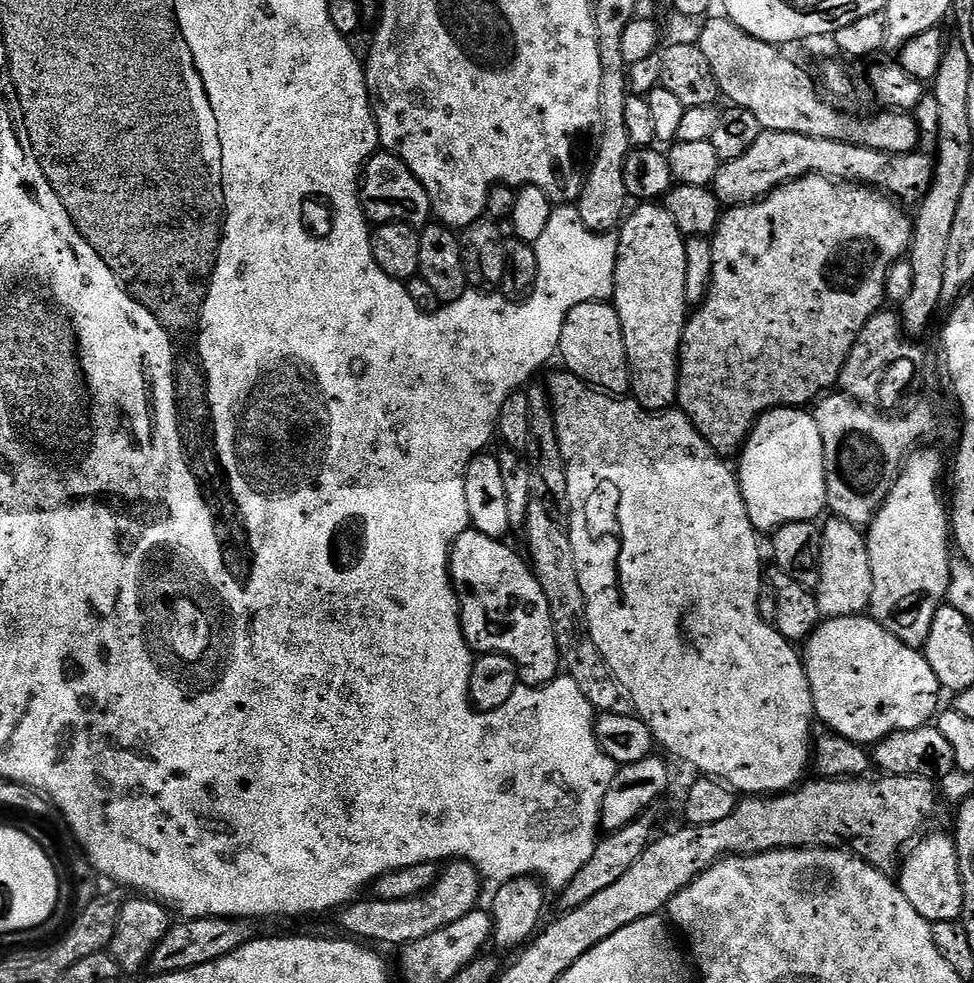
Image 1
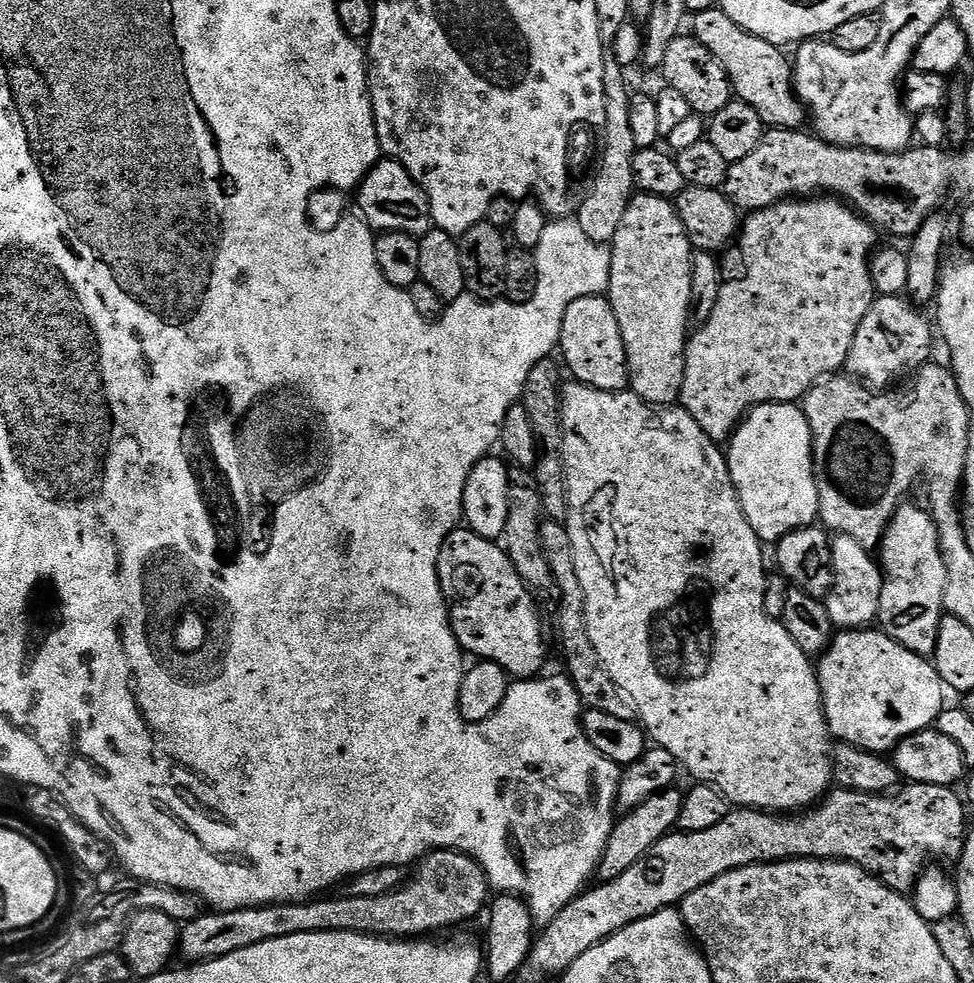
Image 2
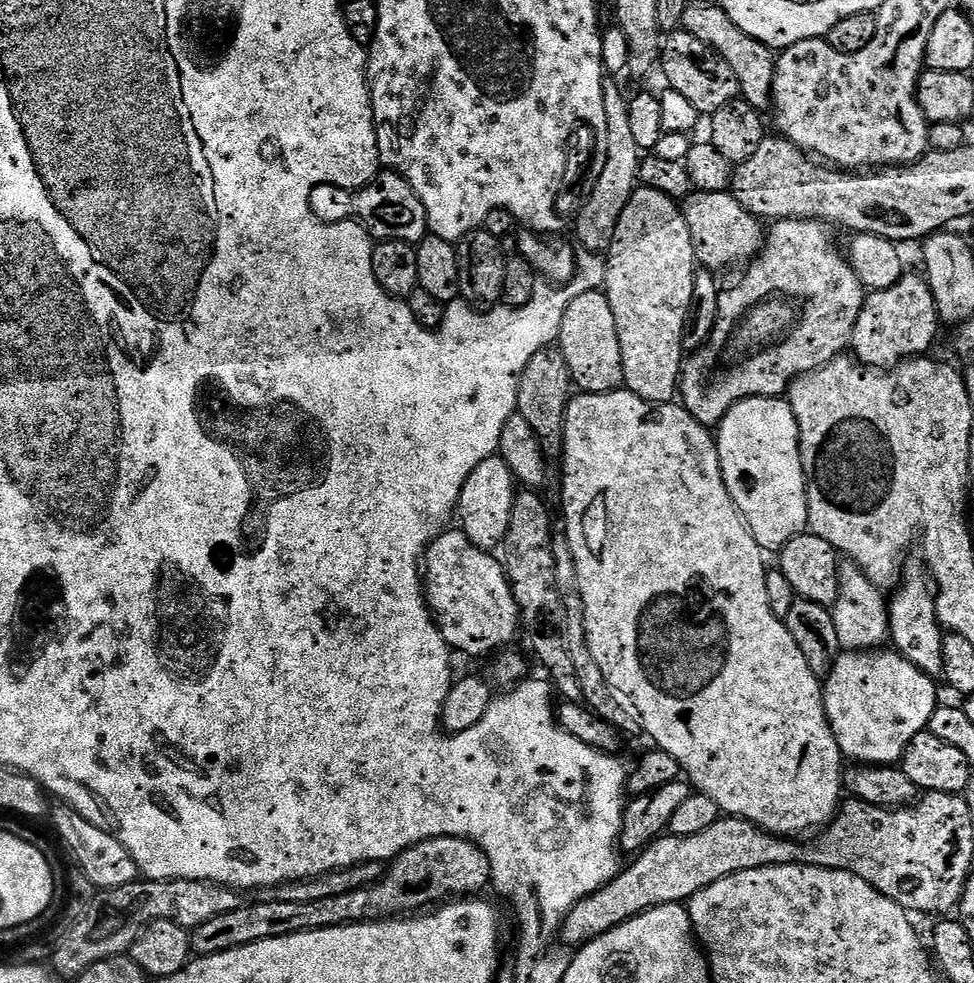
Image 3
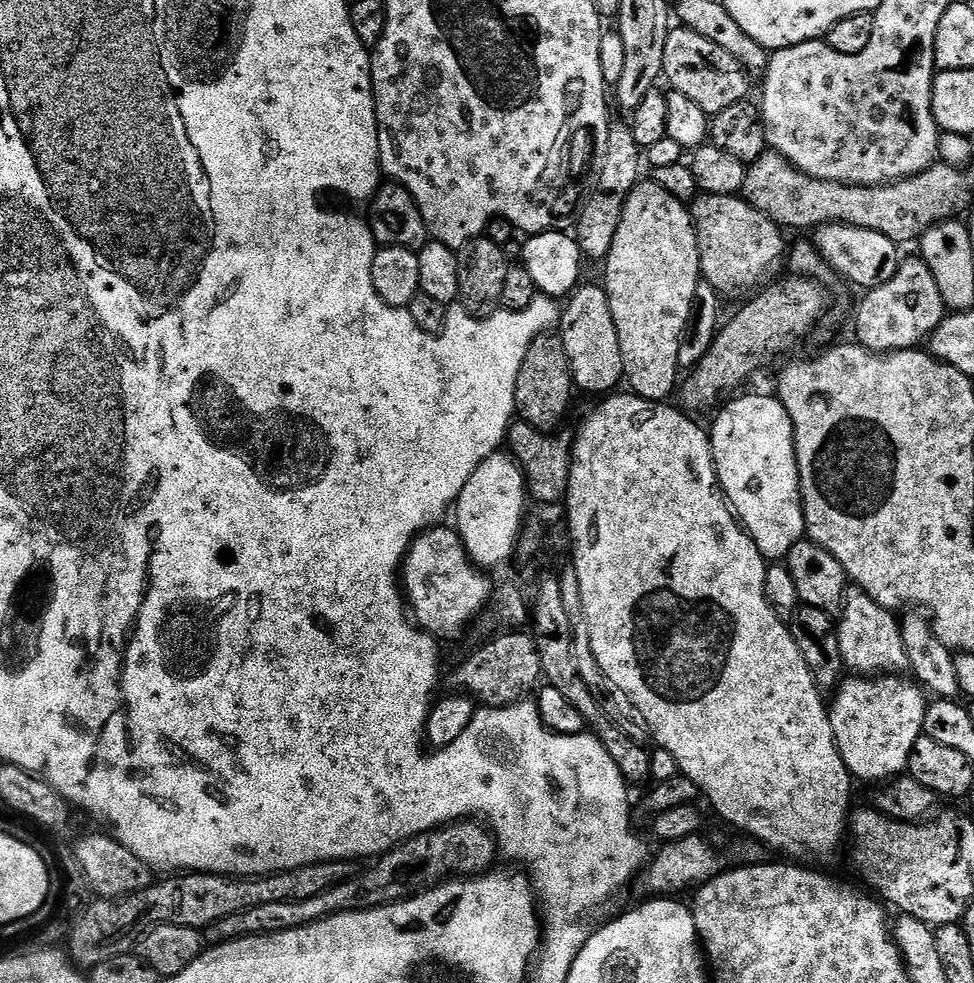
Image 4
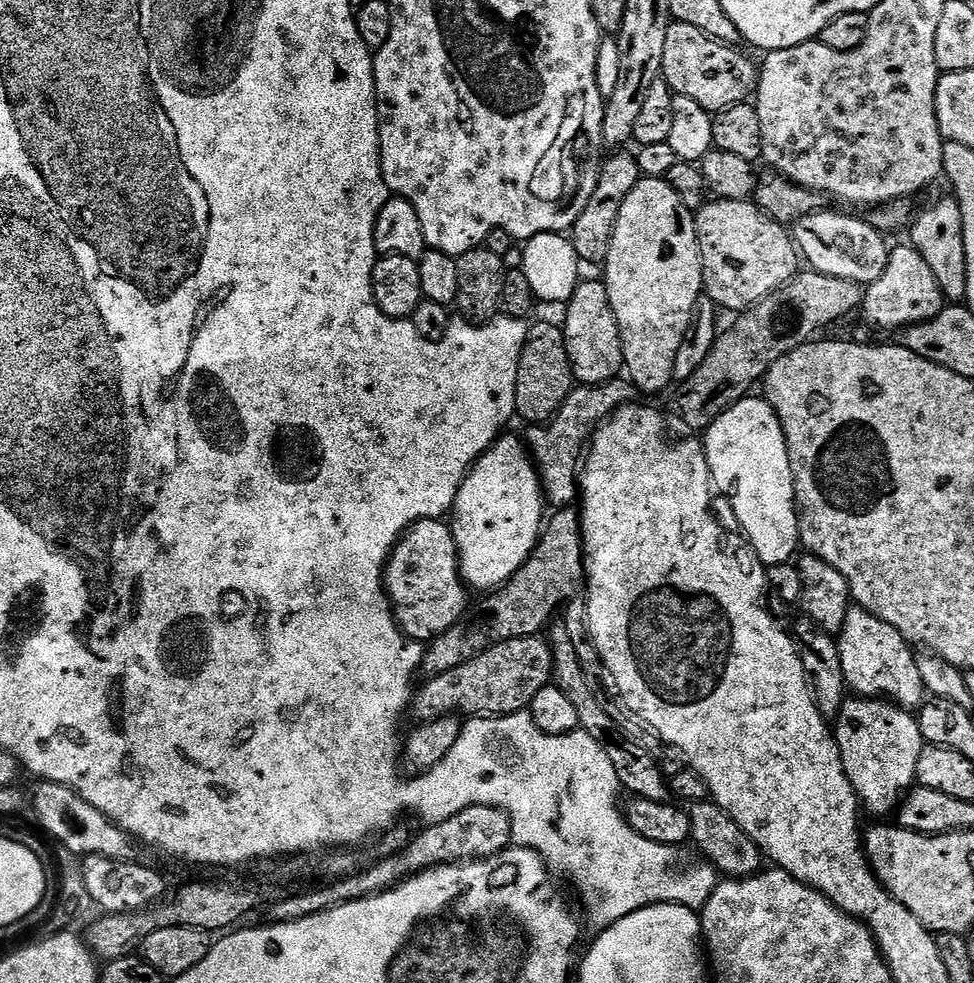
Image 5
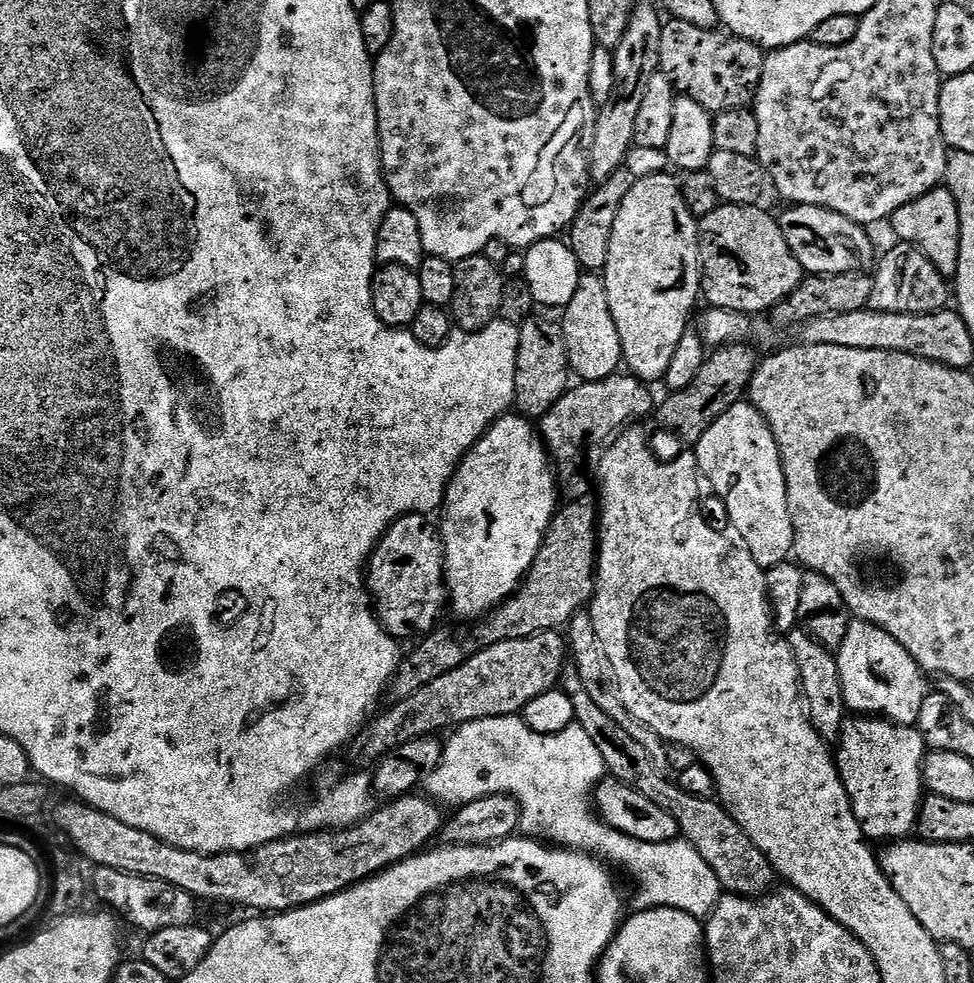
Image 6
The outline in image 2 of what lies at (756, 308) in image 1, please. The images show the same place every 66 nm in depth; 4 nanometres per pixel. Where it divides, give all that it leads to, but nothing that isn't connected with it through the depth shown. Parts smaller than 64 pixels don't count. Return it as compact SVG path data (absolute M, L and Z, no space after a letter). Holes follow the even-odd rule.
M793 198L757 212L747 213L743 217L738 228L738 244L740 240L740 264L744 267L744 273L737 280L725 279L721 283L718 302L714 302L710 318L706 318L702 327L689 335L684 350L684 377L678 404L687 410L690 418L694 418L694 422L698 422L698 426L702 426L702 430L711 440L717 442L731 440L741 420L757 404L794 404L803 401L813 386L839 373L847 365L848 351L854 342L854 334L858 334L858 322L866 318L866 310L870 310L873 300L878 295L872 281L872 258L878 248L876 236L878 237L877 229L873 228L859 212L836 198Z

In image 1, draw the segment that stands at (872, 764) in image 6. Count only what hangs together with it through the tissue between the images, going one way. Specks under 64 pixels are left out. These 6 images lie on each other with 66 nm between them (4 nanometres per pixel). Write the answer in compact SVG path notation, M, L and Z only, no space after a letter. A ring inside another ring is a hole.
M871 615L821 619L820 625L803 641L802 659L816 707L815 719L823 727L855 744L875 746L882 738L898 730L923 728L941 707L942 689L923 651L906 646L906 642L894 638L894 634L873 620Z

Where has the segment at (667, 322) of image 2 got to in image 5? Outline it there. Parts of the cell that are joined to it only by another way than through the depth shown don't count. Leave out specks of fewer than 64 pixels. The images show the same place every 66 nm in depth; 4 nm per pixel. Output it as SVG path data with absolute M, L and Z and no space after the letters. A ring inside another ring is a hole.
M643 177L636 183L634 190L626 194L626 202L622 202L622 210L618 210L614 238L610 238L610 254L602 265L602 271L604 285L610 294L610 306L614 310L622 338L623 371L632 387L641 393L660 392L667 384L673 383L674 358L678 355L682 334L686 334L696 300L704 292L696 217L690 209L682 206L682 198L674 194L667 179Z

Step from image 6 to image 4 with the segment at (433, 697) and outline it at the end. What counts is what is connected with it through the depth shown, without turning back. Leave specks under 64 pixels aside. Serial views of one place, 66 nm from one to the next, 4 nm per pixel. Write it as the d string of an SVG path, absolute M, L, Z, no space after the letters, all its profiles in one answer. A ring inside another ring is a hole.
M527 631L500 634L485 644L488 645L478 649L465 664L457 666L452 676L452 684L456 687L453 689L467 694L488 708L505 708L525 699L541 683L542 658L538 656L535 640Z

